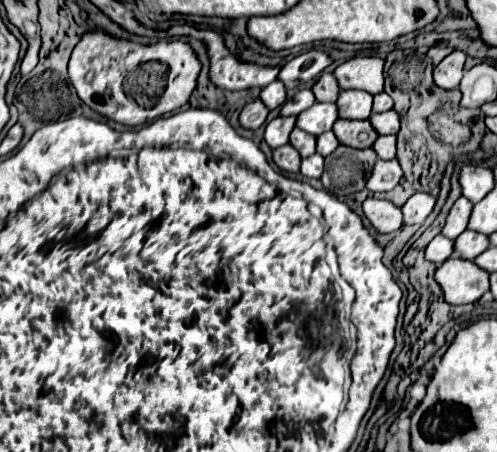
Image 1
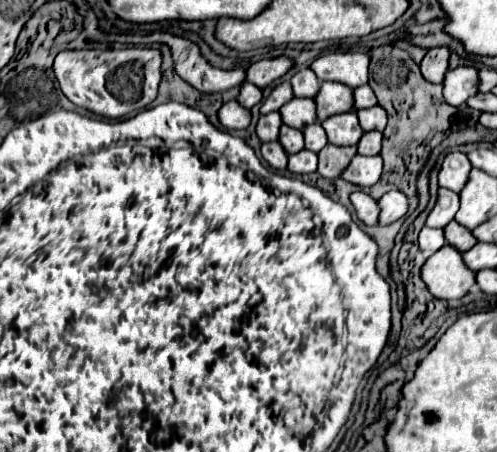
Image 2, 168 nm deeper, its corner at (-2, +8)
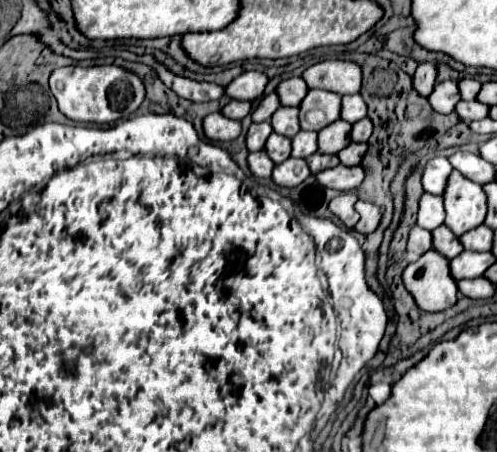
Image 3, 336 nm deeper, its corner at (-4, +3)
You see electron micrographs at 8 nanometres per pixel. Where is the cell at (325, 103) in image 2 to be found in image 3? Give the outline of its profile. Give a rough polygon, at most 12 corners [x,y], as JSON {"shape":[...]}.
{"shape":[[310,89],[300,103],[300,127],[320,131],[340,119],[336,93]]}

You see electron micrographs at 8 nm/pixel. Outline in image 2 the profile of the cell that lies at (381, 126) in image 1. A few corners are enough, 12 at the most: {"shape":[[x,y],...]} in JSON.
{"shape":[[380,106],[358,110],[364,132],[380,130],[388,124],[388,114]]}

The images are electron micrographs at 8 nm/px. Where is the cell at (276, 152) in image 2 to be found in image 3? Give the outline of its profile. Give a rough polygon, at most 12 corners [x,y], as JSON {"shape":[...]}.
{"shape":[[266,151],[248,155],[248,169],[254,177],[270,177],[274,163]]}

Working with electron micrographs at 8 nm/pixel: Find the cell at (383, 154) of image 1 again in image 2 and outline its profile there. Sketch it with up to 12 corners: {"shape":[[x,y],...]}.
{"shape":[[368,132],[358,142],[358,154],[376,156],[382,132]]}

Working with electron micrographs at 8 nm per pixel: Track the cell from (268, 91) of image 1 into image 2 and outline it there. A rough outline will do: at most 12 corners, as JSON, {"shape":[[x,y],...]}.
{"shape":[[248,82],[238,102],[246,108],[262,102],[262,90]]}

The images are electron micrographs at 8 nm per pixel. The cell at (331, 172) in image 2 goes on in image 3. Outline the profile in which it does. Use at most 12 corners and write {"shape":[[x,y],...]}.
{"shape":[[314,153],[306,157],[312,173],[338,165],[336,155]]}

